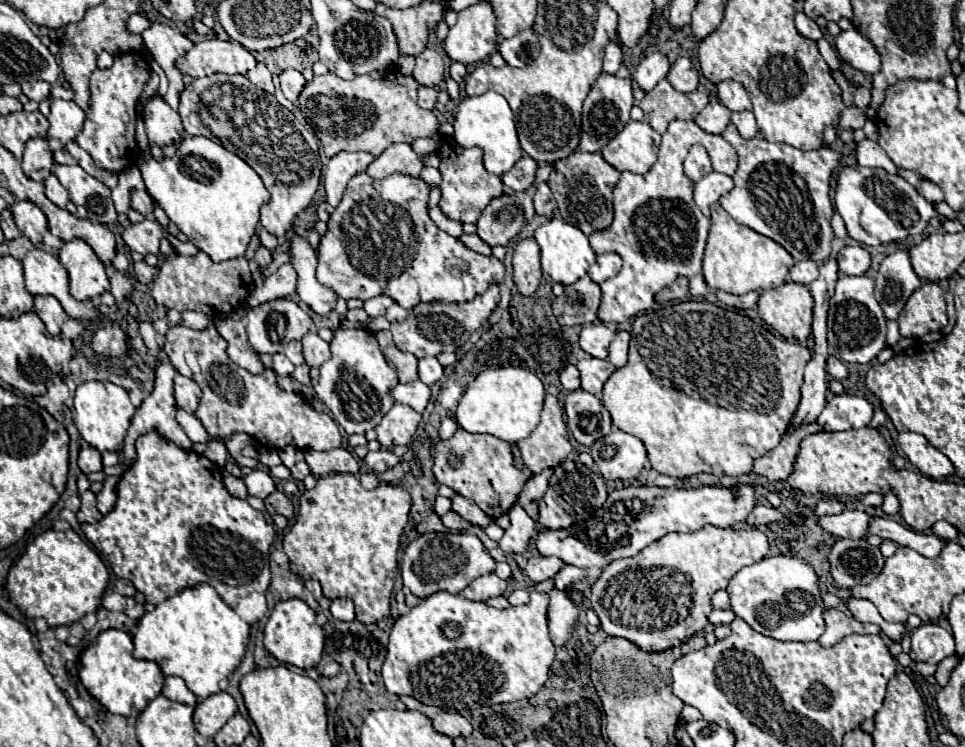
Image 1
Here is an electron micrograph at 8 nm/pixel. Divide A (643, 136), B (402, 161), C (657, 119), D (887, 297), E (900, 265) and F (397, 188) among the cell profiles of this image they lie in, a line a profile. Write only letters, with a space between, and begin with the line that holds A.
A
B
C
D E
F

